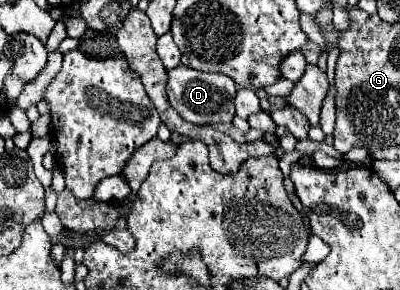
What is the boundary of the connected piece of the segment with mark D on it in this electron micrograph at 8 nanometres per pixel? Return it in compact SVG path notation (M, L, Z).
M177 65L167 71L167 99L171 107L189 123L209 125L209 123L227 123L235 115L235 83L231 77L221 73L203 73L195 69L187 69L185 65Z

